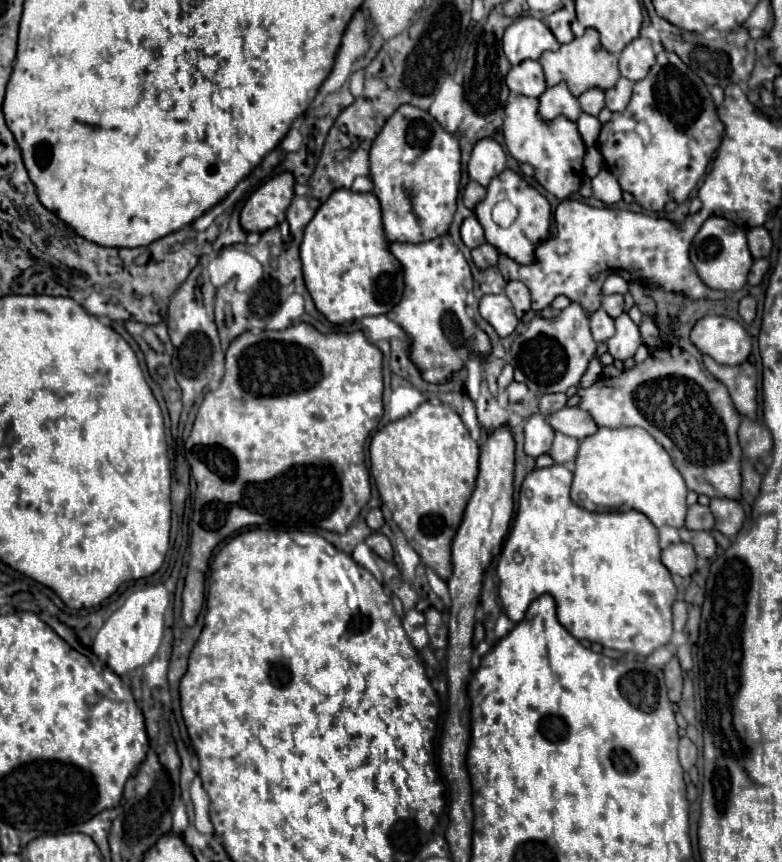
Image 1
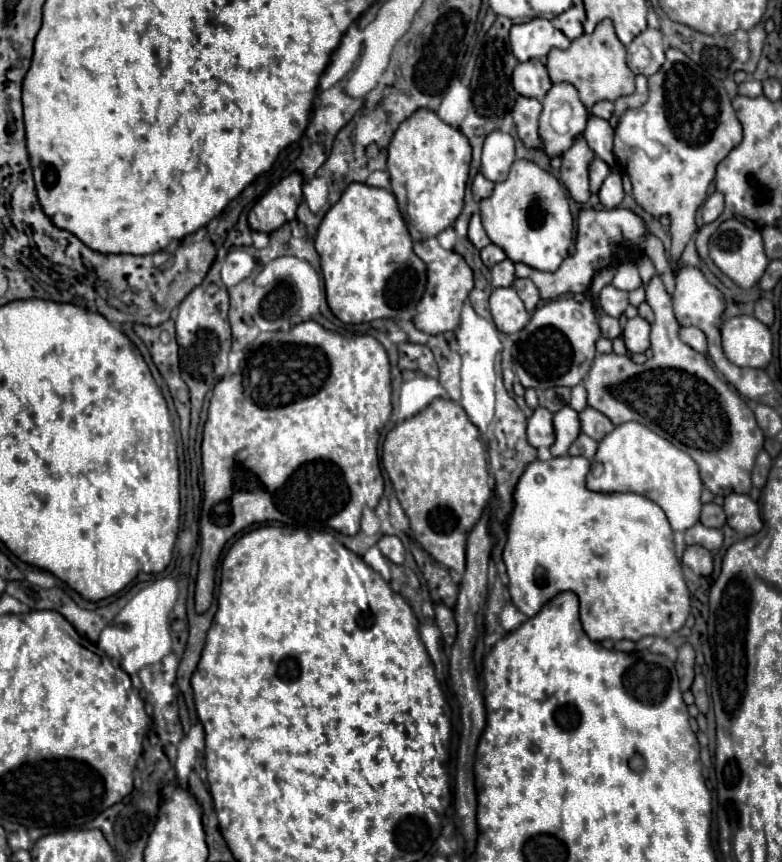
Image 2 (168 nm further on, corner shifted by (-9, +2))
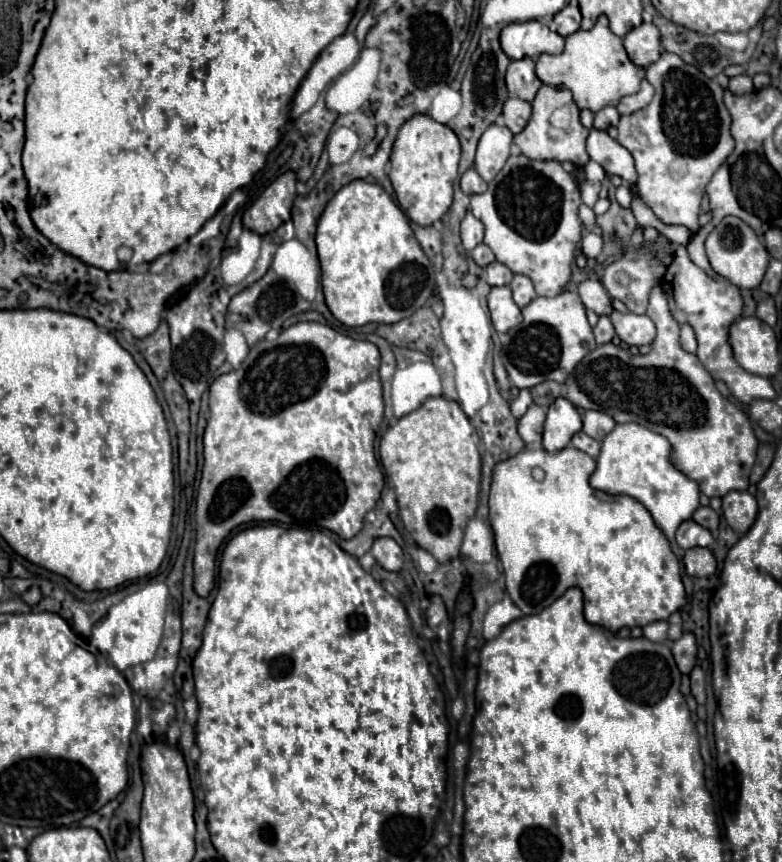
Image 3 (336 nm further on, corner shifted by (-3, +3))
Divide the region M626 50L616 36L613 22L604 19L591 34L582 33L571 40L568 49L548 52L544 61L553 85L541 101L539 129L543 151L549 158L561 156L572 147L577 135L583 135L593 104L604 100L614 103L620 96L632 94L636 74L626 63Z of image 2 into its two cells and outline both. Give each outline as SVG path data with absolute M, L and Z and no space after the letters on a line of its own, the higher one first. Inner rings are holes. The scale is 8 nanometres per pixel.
M604 19L596 25L591 34L582 33L582 36L571 40L568 49L550 50L544 61L553 84L573 84L582 104L590 109L596 102L608 100L614 103L620 96L632 94L636 74L626 63L626 50L616 36L613 22Z
M568 82L553 84L541 104L540 137L544 146L543 151L552 159L561 156L564 151L572 147L577 135L583 135L590 113L580 101L576 88Z

